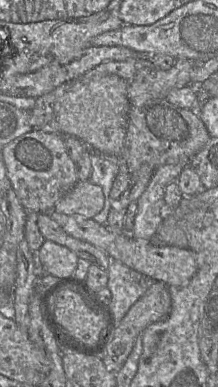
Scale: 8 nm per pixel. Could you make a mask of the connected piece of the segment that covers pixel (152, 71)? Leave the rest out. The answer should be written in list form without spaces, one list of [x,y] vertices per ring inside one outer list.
[[[139,56],[138,58],[124,61],[106,61],[90,71],[86,72],[80,78],[92,79],[93,77],[102,77],[105,75],[117,75],[125,80],[127,84],[127,95],[132,108],[141,107],[147,102],[155,99],[166,99],[170,90],[182,88],[190,85],[190,74],[193,63],[187,59],[176,59],[174,66],[169,70],[162,70],[155,66],[151,56]]]

